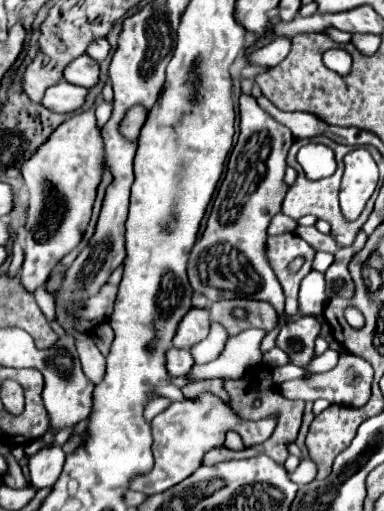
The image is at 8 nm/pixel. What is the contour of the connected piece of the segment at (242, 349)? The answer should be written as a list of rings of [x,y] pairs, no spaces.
[[[250,328],[240,332],[238,336],[230,338],[222,354],[202,366],[192,366],[192,370],[186,374],[190,382],[206,380],[206,378],[240,378],[248,370],[258,368],[262,364],[262,350],[260,342],[266,336],[264,330]]]

